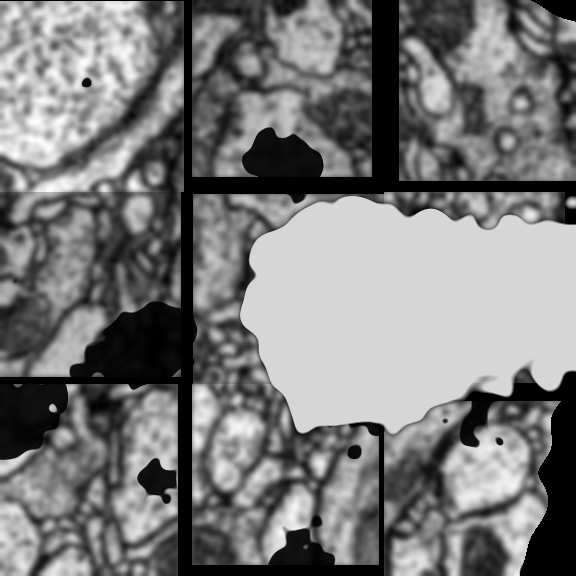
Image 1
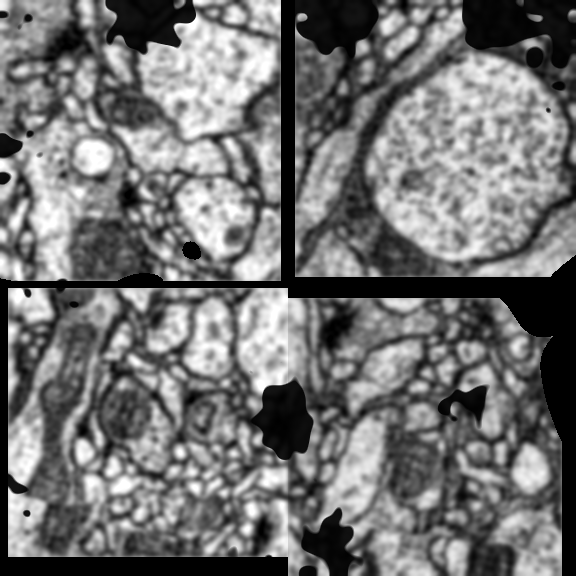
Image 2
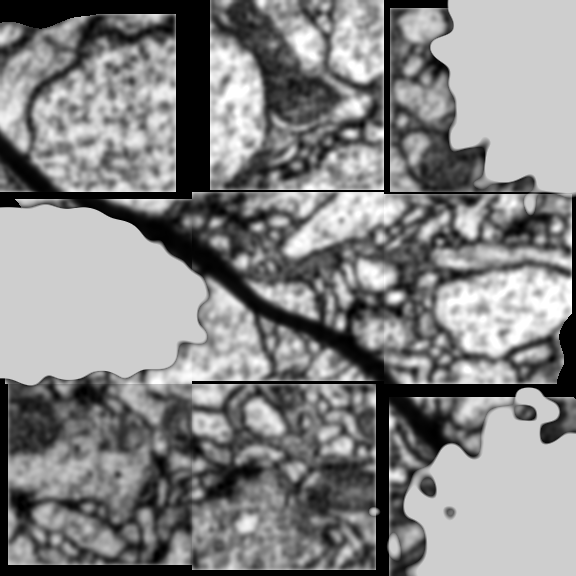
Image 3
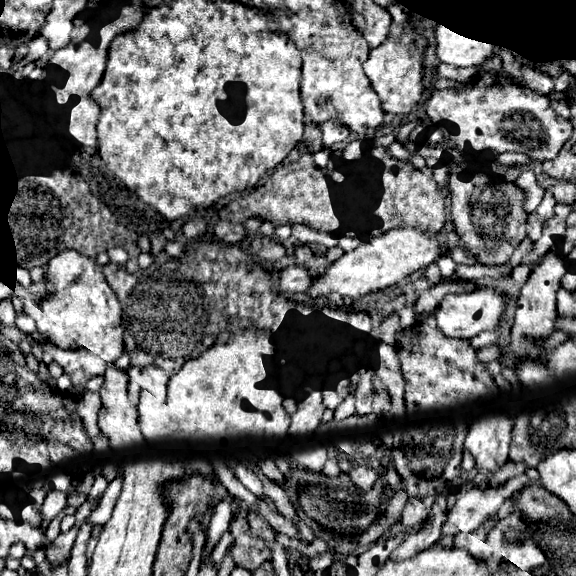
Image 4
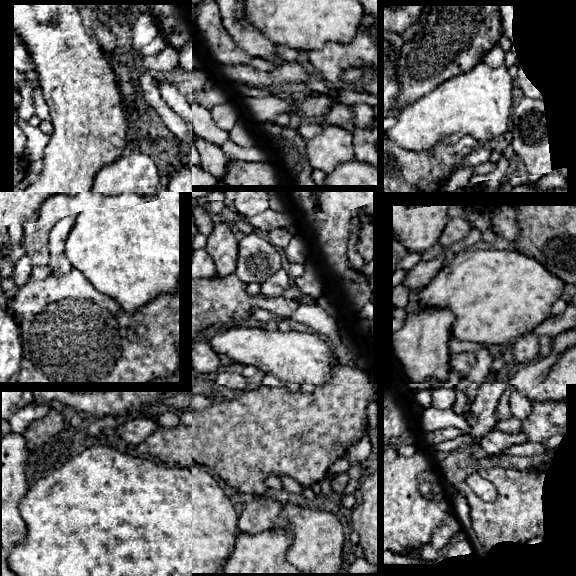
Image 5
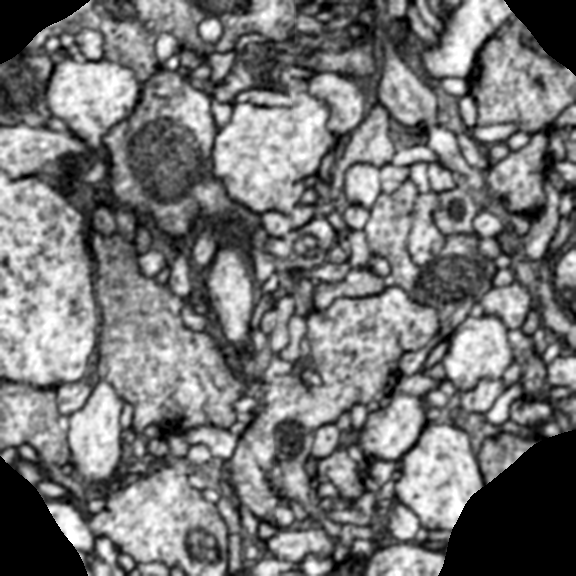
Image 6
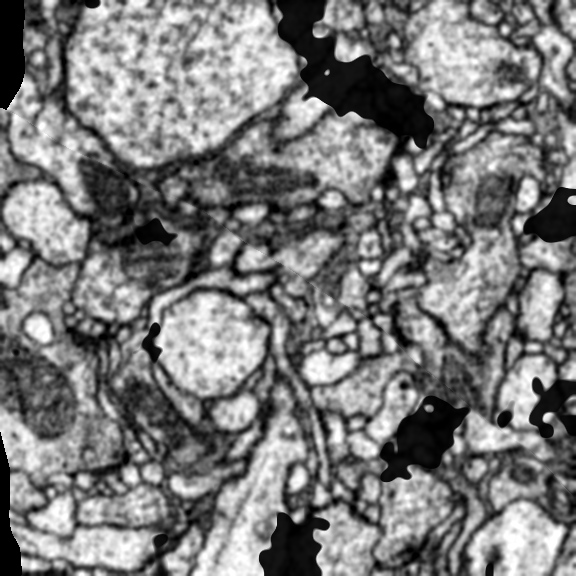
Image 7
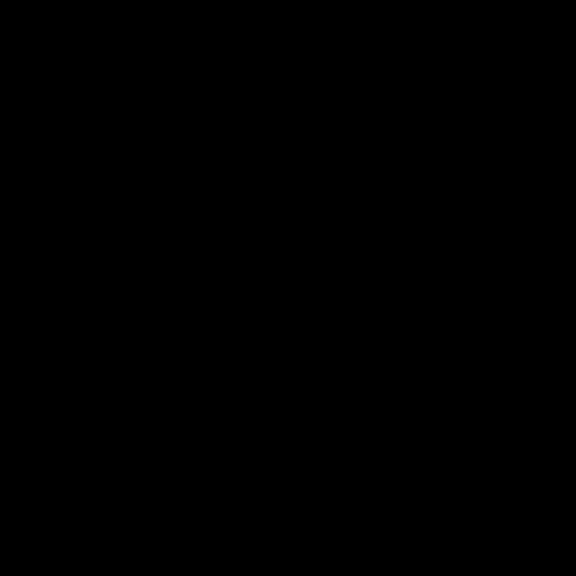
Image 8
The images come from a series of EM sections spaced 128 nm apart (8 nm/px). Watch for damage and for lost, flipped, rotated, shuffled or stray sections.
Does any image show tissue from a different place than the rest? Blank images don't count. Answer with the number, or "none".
none

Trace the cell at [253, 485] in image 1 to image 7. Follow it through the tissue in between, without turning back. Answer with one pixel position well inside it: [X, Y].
[484, 434]

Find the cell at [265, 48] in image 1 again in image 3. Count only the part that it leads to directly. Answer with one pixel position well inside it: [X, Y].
[176, 417]

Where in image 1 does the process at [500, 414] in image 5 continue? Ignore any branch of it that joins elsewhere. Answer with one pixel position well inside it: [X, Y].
[51, 486]

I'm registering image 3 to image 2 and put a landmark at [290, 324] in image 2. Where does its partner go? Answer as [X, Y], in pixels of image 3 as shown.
[529, 282]

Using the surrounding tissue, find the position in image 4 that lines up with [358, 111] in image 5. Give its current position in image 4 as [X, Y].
[511, 486]

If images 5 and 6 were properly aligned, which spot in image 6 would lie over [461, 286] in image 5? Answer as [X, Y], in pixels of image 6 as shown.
[434, 440]

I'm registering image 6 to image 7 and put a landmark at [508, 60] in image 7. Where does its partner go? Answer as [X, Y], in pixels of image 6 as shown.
[194, 551]

